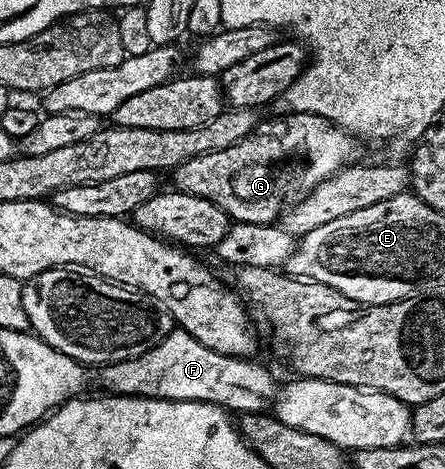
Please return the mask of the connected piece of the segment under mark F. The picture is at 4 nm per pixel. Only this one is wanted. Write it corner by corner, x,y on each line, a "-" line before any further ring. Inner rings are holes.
175,328
148,352
135,358
108,362
101,367
98,382
114,396
159,398
173,402
207,402
227,412
257,414
267,409
276,393
270,370
253,357
233,358
216,352
187,330

